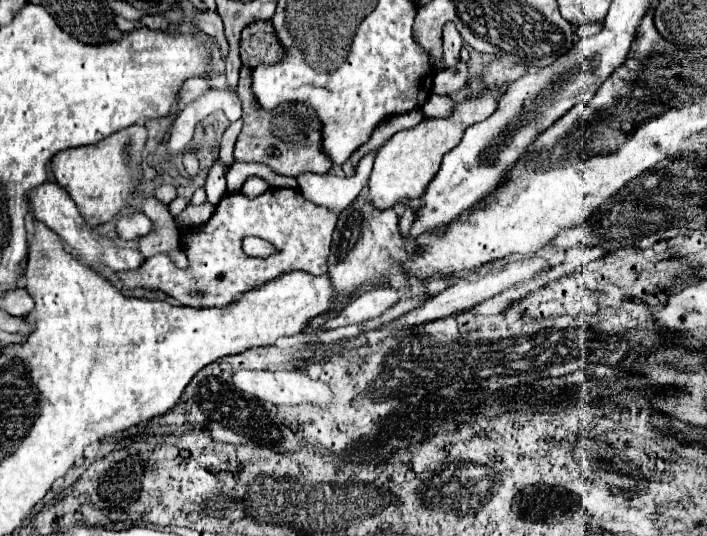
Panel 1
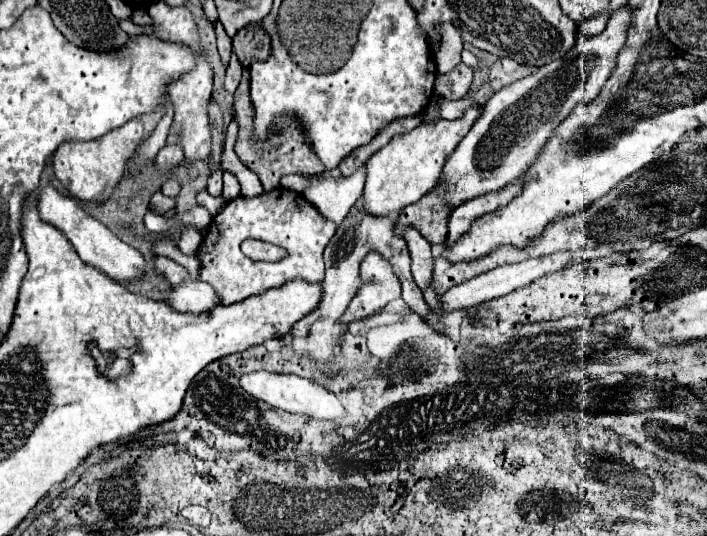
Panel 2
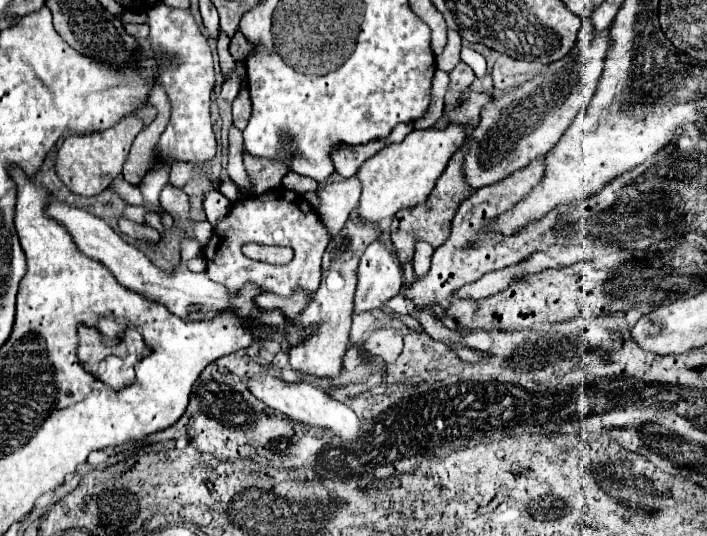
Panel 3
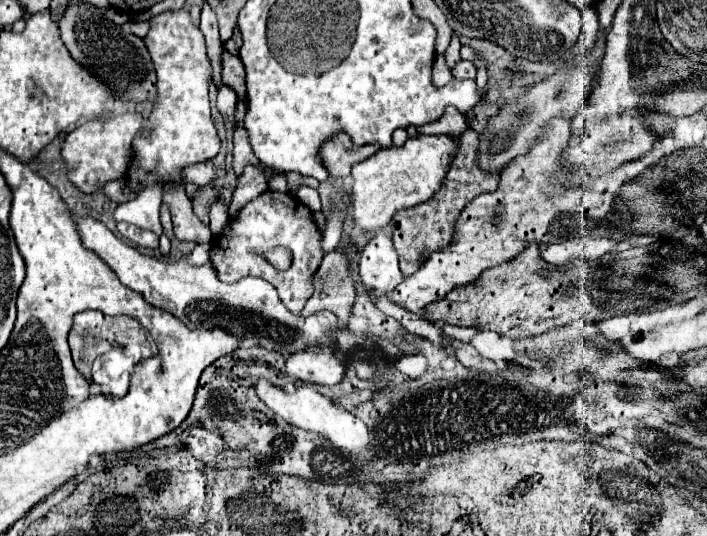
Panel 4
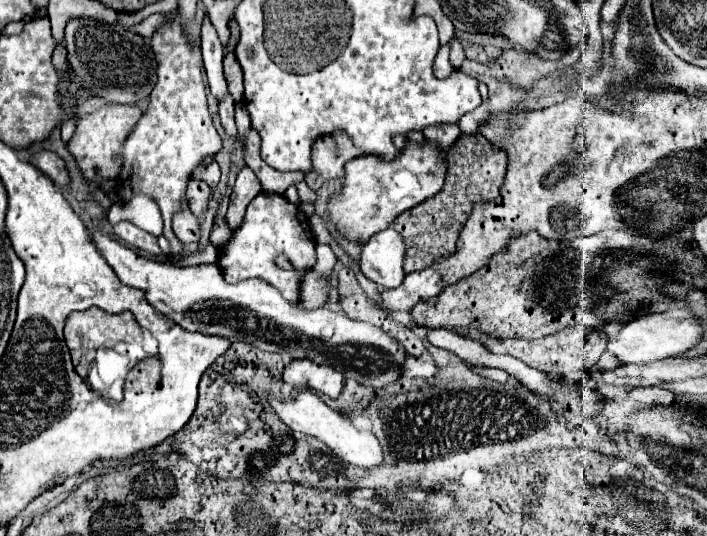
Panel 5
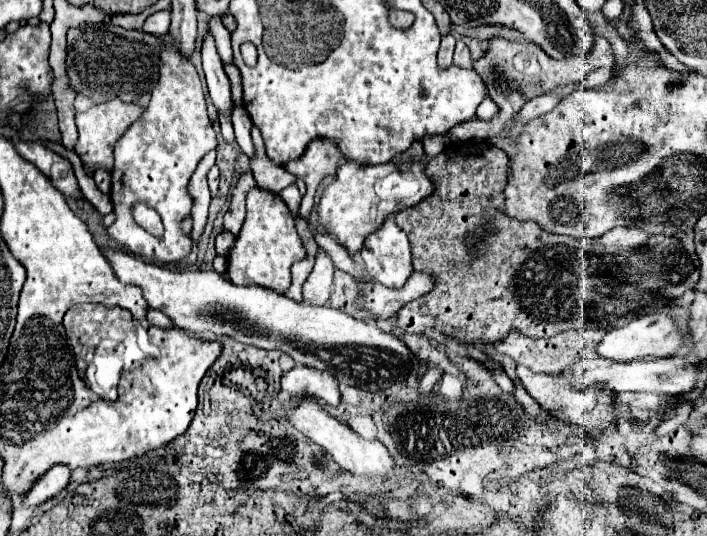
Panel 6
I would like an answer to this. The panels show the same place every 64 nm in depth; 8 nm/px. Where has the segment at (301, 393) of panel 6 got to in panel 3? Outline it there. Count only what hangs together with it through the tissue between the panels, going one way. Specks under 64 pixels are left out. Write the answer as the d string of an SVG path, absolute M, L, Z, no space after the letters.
M350 218L346 222L346 226L342 228L342 232L336 236L336 240L332 240L328 244L328 248L324 252L324 260L322 260L320 288L314 292L308 306L298 316L298 320L304 326L310 322L322 322L322 324L310 340L306 340L290 350L292 370L302 372L302 374L310 374L310 376L318 376L318 378L328 378L328 380L338 378L338 374L342 370L342 358L348 350L358 260L364 254L366 246L370 242L374 242L376 238L382 238L382 230L378 224L360 224L358 220Z

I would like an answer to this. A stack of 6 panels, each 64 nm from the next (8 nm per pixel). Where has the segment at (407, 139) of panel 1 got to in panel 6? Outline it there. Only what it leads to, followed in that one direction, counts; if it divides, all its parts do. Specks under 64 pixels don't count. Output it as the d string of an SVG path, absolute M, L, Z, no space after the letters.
M342 162L336 170L334 182L324 188L318 204L320 226L348 250L350 256L360 252L364 240L372 230L380 228L386 216L396 210L418 204L432 192L432 182L424 174L422 162L412 162L404 168L392 162L380 166L358 166L356 162Z

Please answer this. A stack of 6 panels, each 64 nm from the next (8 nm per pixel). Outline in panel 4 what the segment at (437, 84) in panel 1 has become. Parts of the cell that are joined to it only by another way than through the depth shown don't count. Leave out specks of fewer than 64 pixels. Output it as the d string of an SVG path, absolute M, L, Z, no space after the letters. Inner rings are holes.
M460 60L458 62L458 66L452 70L452 76L458 79L471 79L476 78L478 70L476 70L476 66L472 64L472 62L468 62L468 60ZM448 106L444 114L436 121L418 127L420 134L449 135L458 138L467 127L464 127L464 116L453 106Z

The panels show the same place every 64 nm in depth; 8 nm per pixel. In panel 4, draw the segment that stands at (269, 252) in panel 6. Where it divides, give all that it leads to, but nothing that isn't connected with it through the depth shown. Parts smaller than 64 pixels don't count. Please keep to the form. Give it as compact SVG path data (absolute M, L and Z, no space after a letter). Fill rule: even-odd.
M264 192L256 200L248 202L240 216L228 224L228 228L212 238L212 266L222 282L238 282L244 276L258 276L278 288L278 294L284 304L296 314L302 312L306 300L312 294L312 276L322 262L322 236L312 220L310 208L306 208L298 198L280 192ZM272 248L292 250L292 268L276 270L264 258L264 252Z

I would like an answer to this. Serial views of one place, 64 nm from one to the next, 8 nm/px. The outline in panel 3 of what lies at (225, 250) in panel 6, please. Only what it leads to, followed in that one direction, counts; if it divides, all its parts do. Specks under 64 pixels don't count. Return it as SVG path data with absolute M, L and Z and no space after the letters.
M212 190L204 196L204 210L206 210L206 218L212 226L218 226L218 222L230 212L232 202L218 190Z

